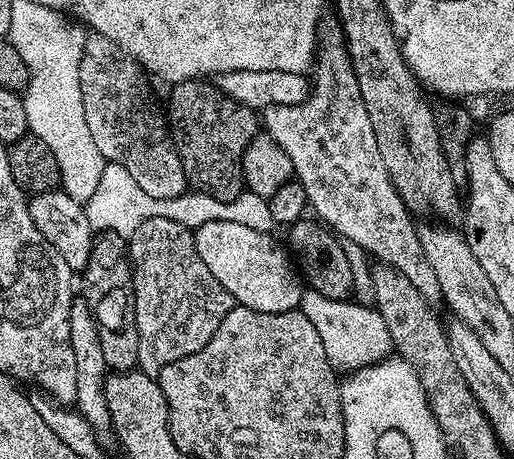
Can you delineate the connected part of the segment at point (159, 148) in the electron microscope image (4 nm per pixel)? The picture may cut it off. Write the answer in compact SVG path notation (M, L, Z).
M97 34L87 35L84 42L84 54L80 58L80 98L84 102L84 122L88 122L88 130L92 134L92 142L96 142L96 150L100 150L103 161L119 163L132 174L136 180L137 185L145 191L145 193L152 195L156 199L172 199L178 195L184 194L188 191L188 181L186 178L186 171L178 157L178 151L174 148L174 142L170 139L170 129L168 127L167 117L158 109L158 104L154 101L154 96L150 93L151 77L147 75L141 64L138 63L135 57L130 56L123 48L116 42L112 42L107 36L99 36Z

